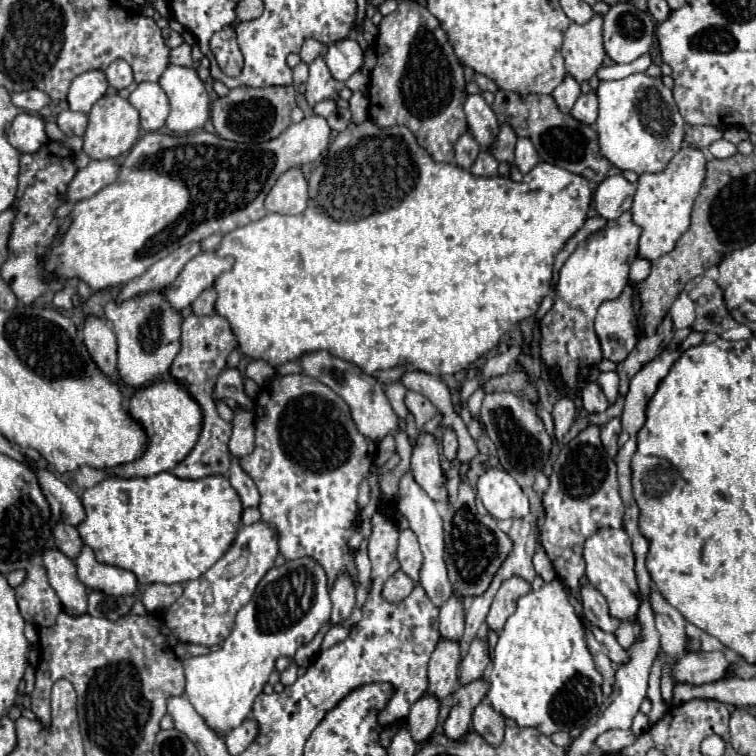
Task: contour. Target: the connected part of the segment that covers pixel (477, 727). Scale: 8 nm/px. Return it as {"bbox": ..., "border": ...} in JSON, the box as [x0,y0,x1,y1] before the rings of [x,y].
{"bbox":[473,698,505,746],"border":[[[483,698],[483,702],[473,710],[473,730],[493,746],[501,744],[503,740],[505,718],[491,708],[487,698]]]}

